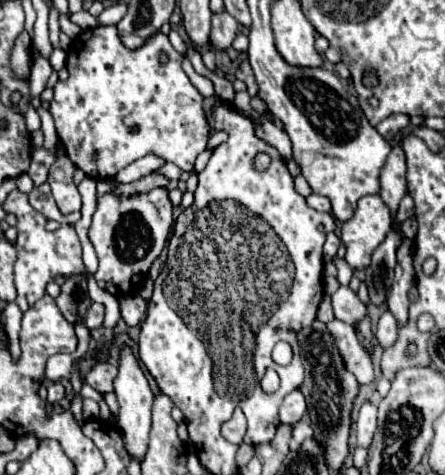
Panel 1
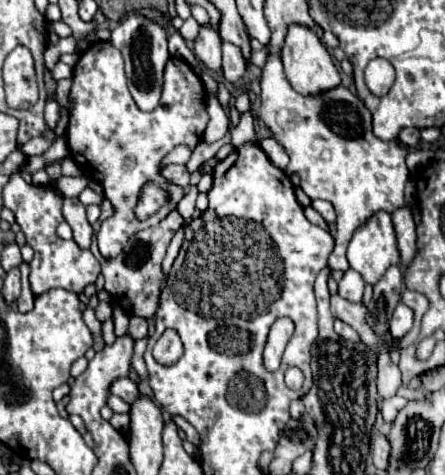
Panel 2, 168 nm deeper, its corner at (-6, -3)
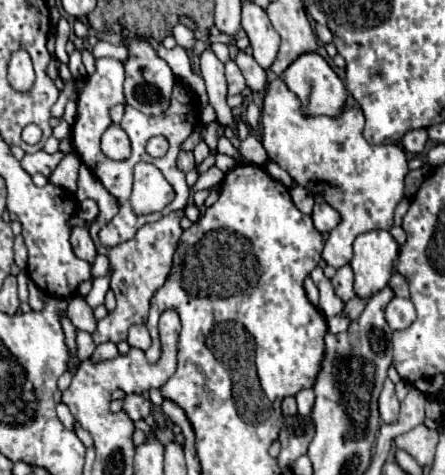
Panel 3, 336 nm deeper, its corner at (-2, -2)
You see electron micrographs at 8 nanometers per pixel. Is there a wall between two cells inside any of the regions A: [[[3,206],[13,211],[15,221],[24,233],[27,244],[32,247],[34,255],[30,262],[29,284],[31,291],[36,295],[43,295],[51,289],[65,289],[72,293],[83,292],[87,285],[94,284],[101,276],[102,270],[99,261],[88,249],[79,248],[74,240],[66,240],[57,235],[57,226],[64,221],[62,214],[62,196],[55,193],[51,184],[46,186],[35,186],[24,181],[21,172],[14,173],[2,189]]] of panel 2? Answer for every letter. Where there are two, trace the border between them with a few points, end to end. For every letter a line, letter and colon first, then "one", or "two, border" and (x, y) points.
A: one

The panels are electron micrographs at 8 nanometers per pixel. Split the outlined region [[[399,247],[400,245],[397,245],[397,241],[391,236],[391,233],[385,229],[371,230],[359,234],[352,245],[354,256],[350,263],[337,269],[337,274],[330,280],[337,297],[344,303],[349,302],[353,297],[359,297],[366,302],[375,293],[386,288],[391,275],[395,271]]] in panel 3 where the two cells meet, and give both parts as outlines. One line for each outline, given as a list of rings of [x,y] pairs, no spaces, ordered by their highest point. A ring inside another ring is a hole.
[[[371,230],[359,234],[355,238],[352,250],[354,256],[350,260],[351,269],[354,272],[354,291],[356,297],[368,301],[375,293],[388,286],[391,275],[395,271],[396,258],[399,254],[397,241],[391,236],[388,230]]]
[[[350,263],[345,264],[342,268],[337,269],[337,274],[330,280],[335,290],[335,294],[344,303],[356,297],[354,291],[354,272]]]

